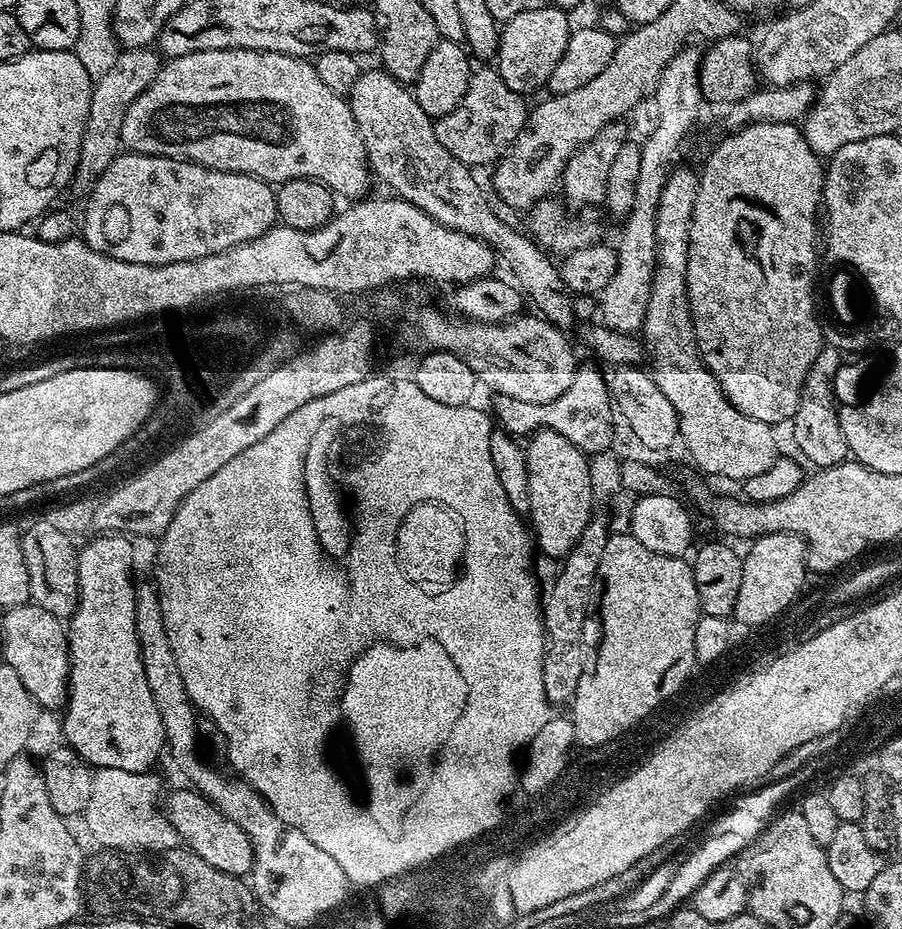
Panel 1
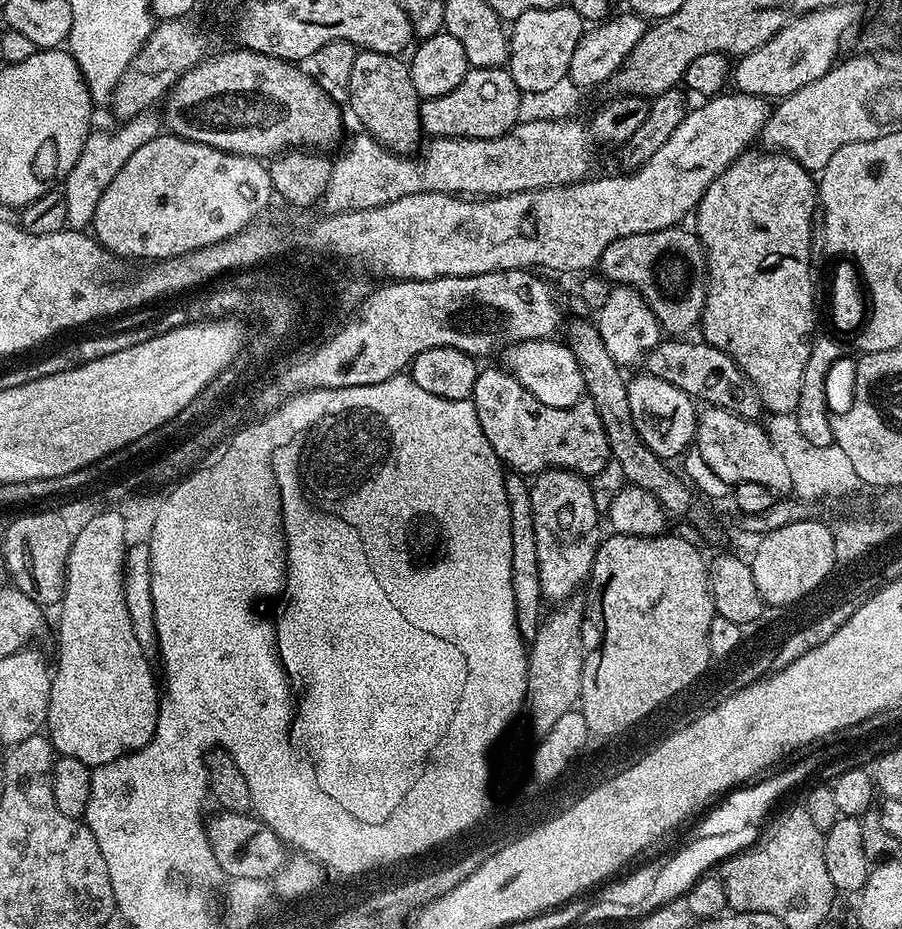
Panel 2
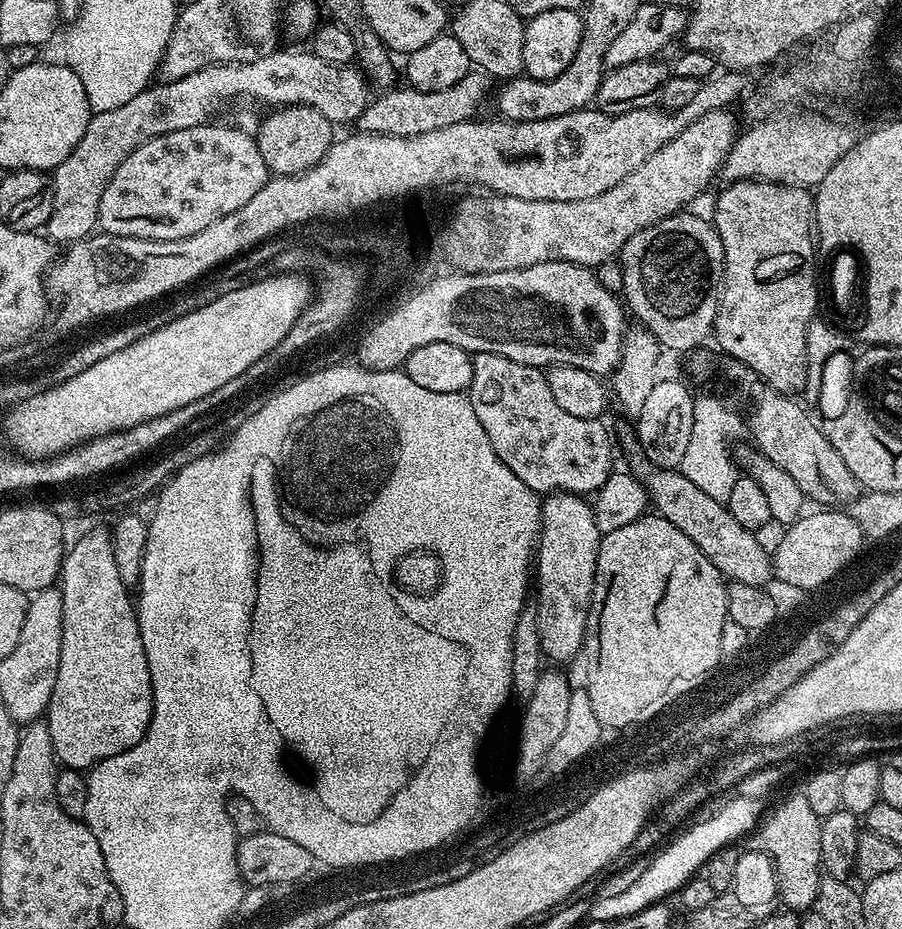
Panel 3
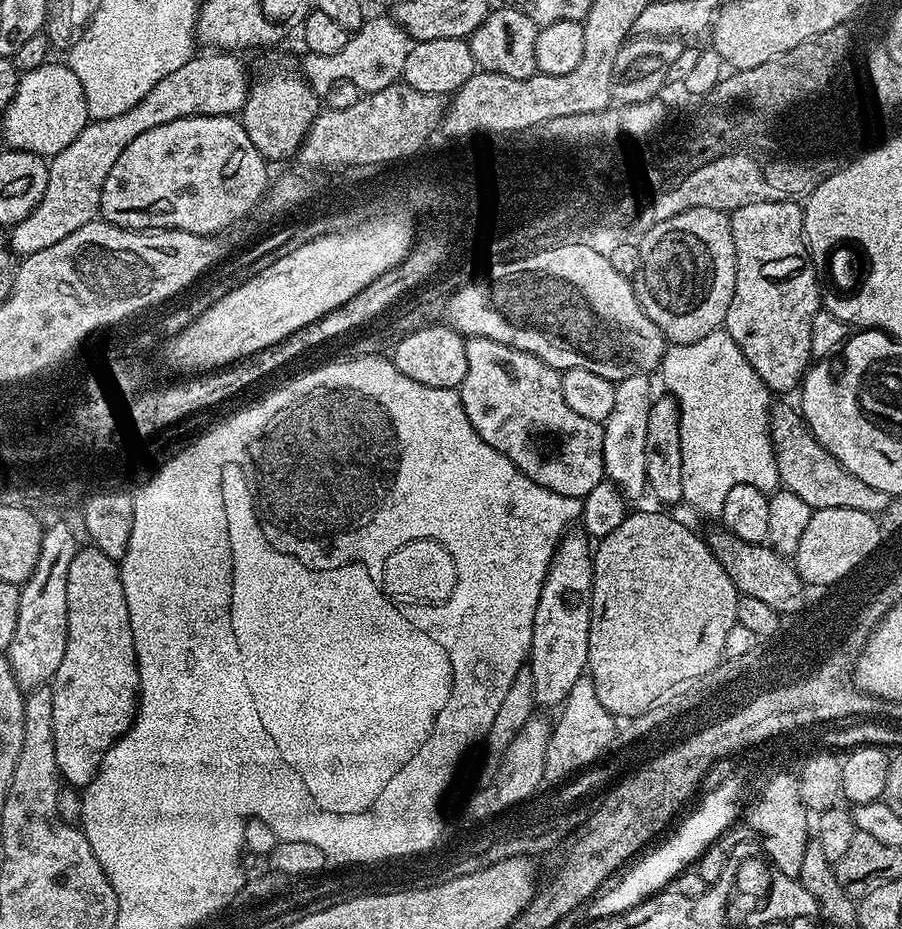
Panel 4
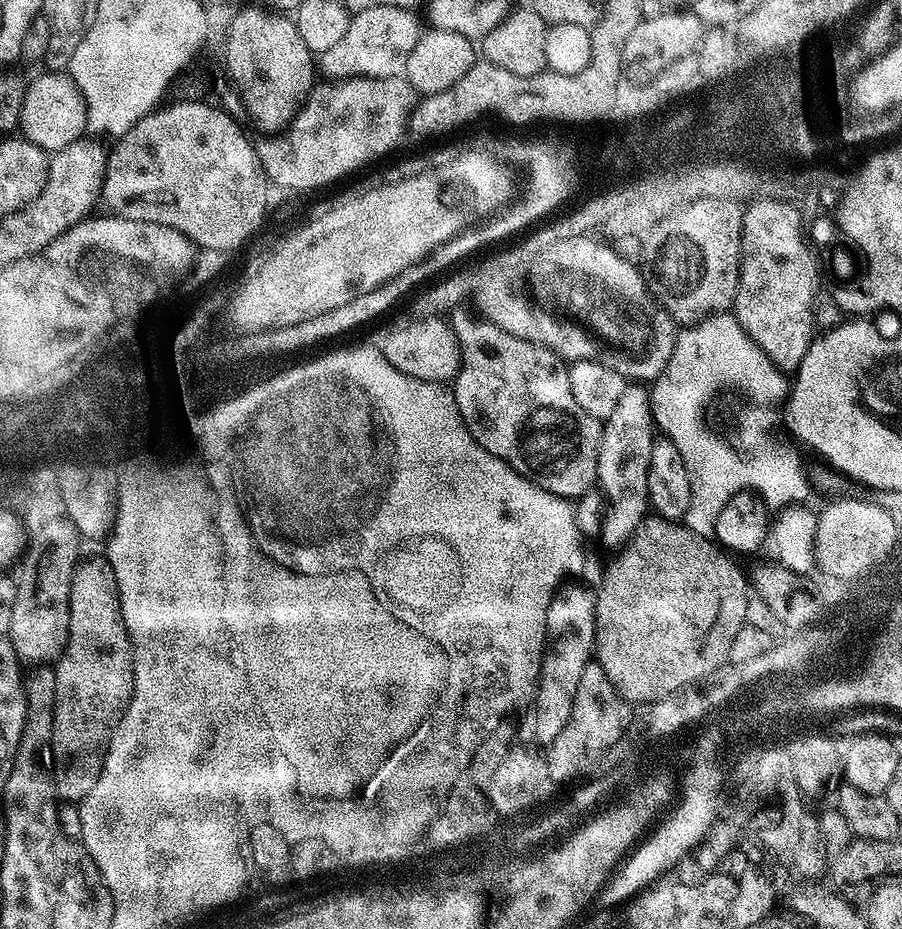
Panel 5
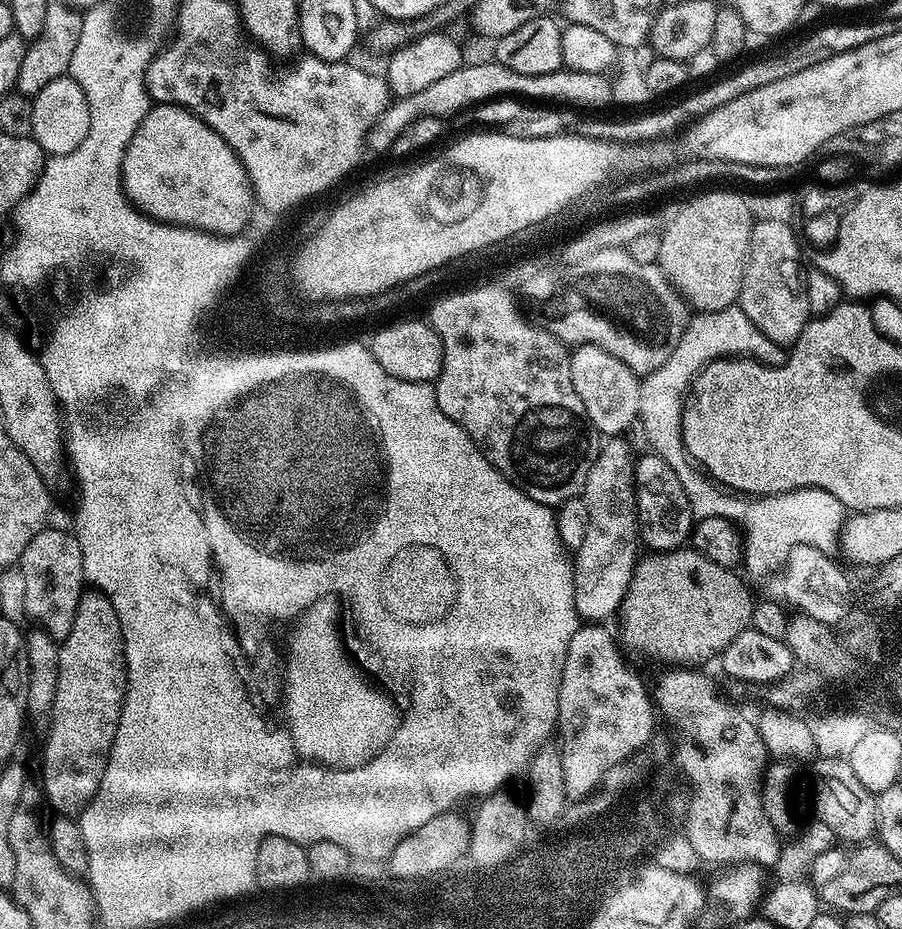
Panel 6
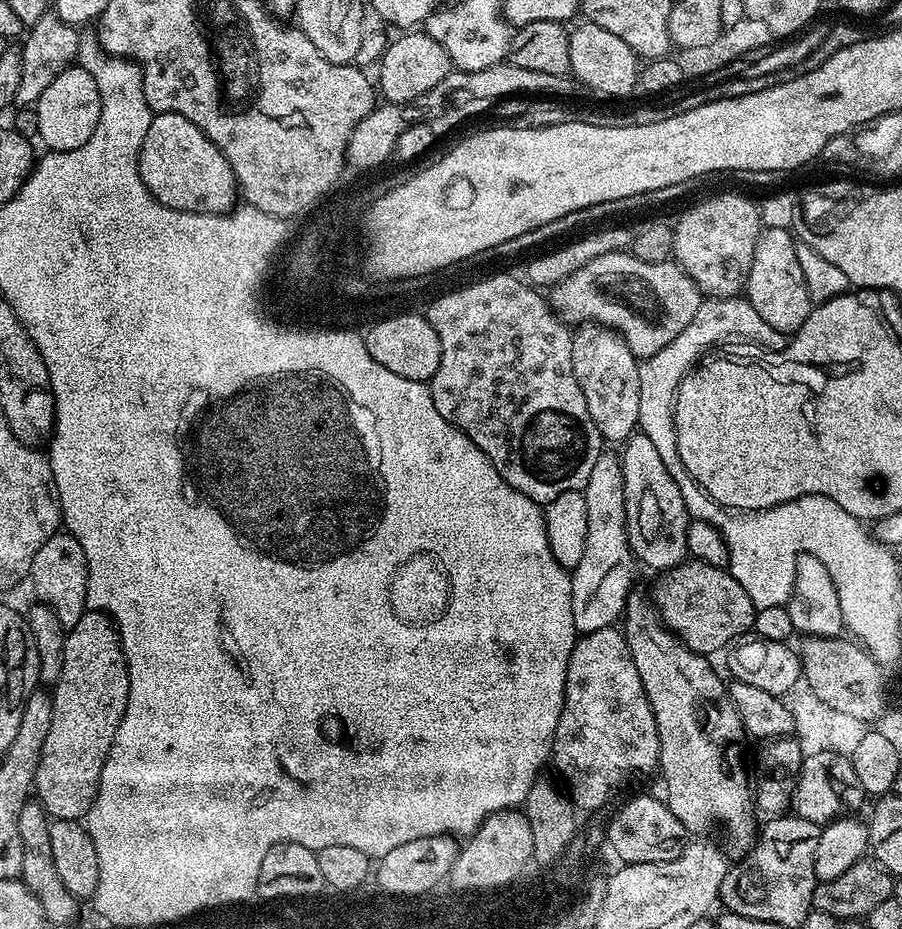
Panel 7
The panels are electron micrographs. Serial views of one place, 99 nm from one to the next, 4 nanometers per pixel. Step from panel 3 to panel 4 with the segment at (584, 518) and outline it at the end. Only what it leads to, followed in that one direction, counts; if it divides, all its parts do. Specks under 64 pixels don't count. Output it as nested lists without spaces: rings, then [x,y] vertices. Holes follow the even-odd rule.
[[[575,530],[569,531],[563,538],[560,539],[560,544],[556,547],[554,558],[550,562],[550,570],[546,574],[546,582],[542,586],[542,594],[538,602],[538,610],[534,610],[534,626],[532,627],[532,650],[530,653],[530,667],[532,670],[532,677],[534,678],[534,698],[537,705],[541,709],[552,708],[552,710],[559,709],[560,705],[564,703],[565,698],[570,694],[570,689],[574,687],[574,682],[578,682],[578,678],[585,675],[588,666],[588,643],[590,642],[590,618],[592,617],[592,554],[593,549],[588,548],[590,543],[589,537],[583,531]]]

